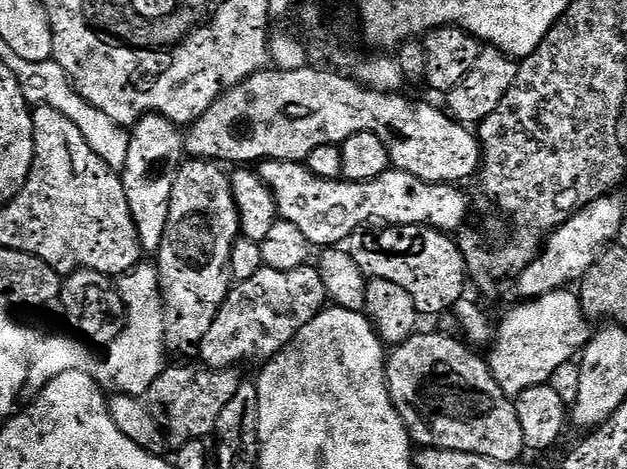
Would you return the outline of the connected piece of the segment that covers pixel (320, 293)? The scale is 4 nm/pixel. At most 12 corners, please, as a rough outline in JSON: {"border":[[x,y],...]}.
{"border":[[316,265],[230,289],[200,361],[272,358],[326,305]]}

